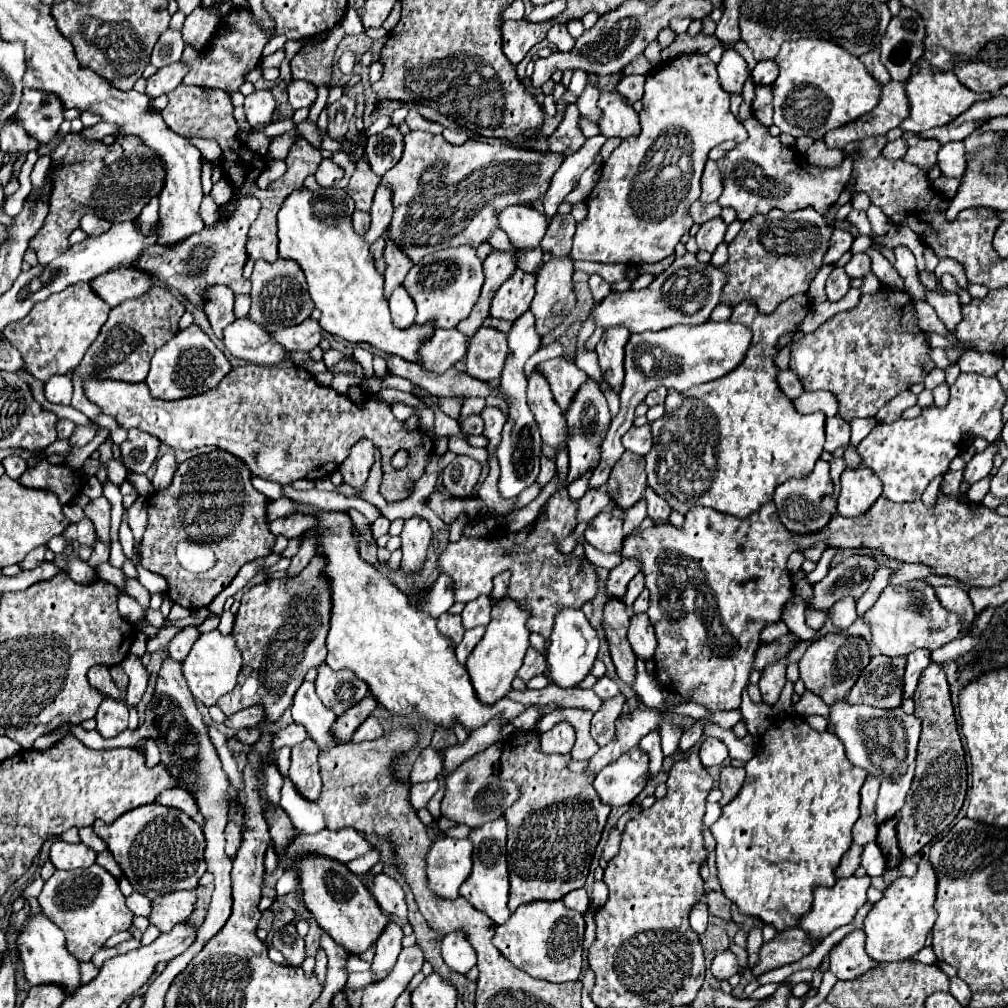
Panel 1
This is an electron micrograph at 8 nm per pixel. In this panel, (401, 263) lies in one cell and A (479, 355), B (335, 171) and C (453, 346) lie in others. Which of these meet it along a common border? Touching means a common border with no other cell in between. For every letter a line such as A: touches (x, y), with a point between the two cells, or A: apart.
A: apart
B: apart
C: apart

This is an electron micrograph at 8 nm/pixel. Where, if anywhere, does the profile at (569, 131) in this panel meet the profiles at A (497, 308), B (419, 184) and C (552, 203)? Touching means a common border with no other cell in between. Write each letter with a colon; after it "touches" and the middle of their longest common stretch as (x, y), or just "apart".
A: apart
B: touches (559, 152)
C: touches (578, 149)

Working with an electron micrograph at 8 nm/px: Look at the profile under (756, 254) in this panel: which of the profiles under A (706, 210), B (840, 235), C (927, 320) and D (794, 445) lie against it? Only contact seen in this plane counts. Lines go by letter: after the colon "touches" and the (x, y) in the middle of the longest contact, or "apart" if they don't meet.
A: apart
B: touches (827, 246)
C: apart
D: touches (774, 309)

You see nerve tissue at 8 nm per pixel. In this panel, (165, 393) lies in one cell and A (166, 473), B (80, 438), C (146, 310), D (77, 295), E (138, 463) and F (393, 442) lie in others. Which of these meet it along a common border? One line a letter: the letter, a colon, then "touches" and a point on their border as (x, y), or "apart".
A: apart
B: apart
C: touches (155, 350)
D: apart
E: apart
F: touches (184, 397)

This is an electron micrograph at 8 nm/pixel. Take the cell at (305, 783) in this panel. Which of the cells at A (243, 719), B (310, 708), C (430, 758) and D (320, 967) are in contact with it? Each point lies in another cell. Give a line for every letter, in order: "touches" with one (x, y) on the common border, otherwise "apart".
A: apart
B: touches (315, 742)
C: apart
D: apart

